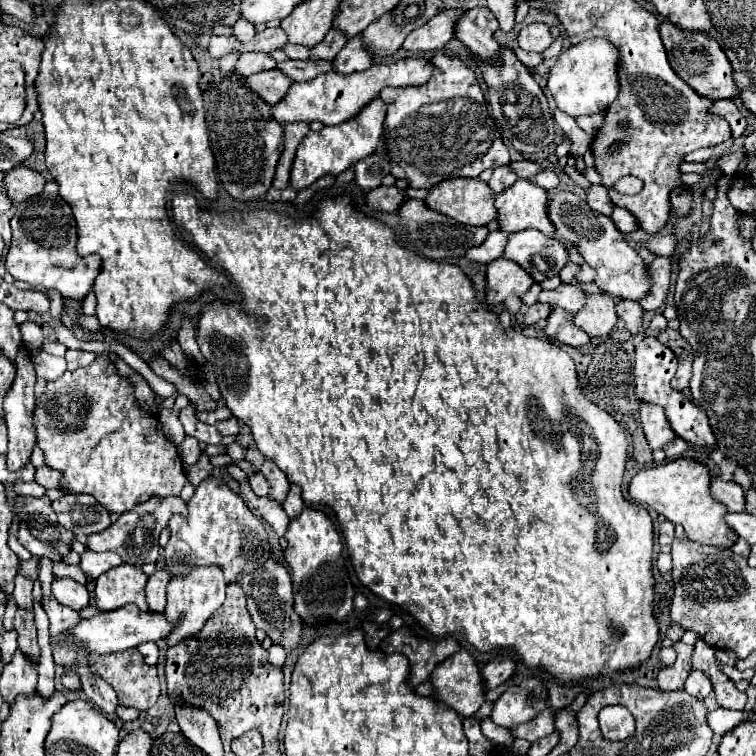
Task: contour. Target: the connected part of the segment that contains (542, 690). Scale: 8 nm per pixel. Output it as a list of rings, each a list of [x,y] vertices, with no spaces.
[[[530,676],[522,680],[518,686],[510,686],[492,708],[492,722],[504,728],[524,724],[534,720],[544,708],[548,700],[548,690],[542,680]]]

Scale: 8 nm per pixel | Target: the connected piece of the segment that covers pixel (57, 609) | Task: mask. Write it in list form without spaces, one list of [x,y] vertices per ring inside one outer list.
[[[42,596],[40,598],[42,608],[46,610],[48,618],[50,618],[50,636],[56,638],[60,634],[66,634],[72,626],[76,626],[80,622],[80,614],[60,602],[56,602],[54,598]]]

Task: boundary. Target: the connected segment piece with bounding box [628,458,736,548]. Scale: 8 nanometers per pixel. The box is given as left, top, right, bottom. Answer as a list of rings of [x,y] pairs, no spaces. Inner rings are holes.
[[[678,458],[654,468],[640,470],[630,480],[628,494],[638,504],[652,506],[660,516],[664,516],[672,524],[682,524],[690,540],[708,546],[730,548],[732,542],[736,542],[736,534],[732,534],[732,530],[724,526],[722,516],[728,510],[724,510],[720,502],[712,502],[712,496],[708,494],[708,482],[710,482],[710,472],[706,466],[688,458]]]

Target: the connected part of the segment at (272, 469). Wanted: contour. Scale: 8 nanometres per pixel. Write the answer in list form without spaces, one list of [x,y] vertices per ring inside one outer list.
[[[264,460],[260,472],[264,474],[264,478],[266,478],[268,484],[270,484],[270,494],[268,494],[268,498],[272,498],[274,502],[280,502],[280,504],[282,504],[284,498],[286,498],[286,494],[288,494],[288,490],[290,490],[290,484],[288,484],[286,474],[284,474],[274,462],[268,462],[268,460]]]

